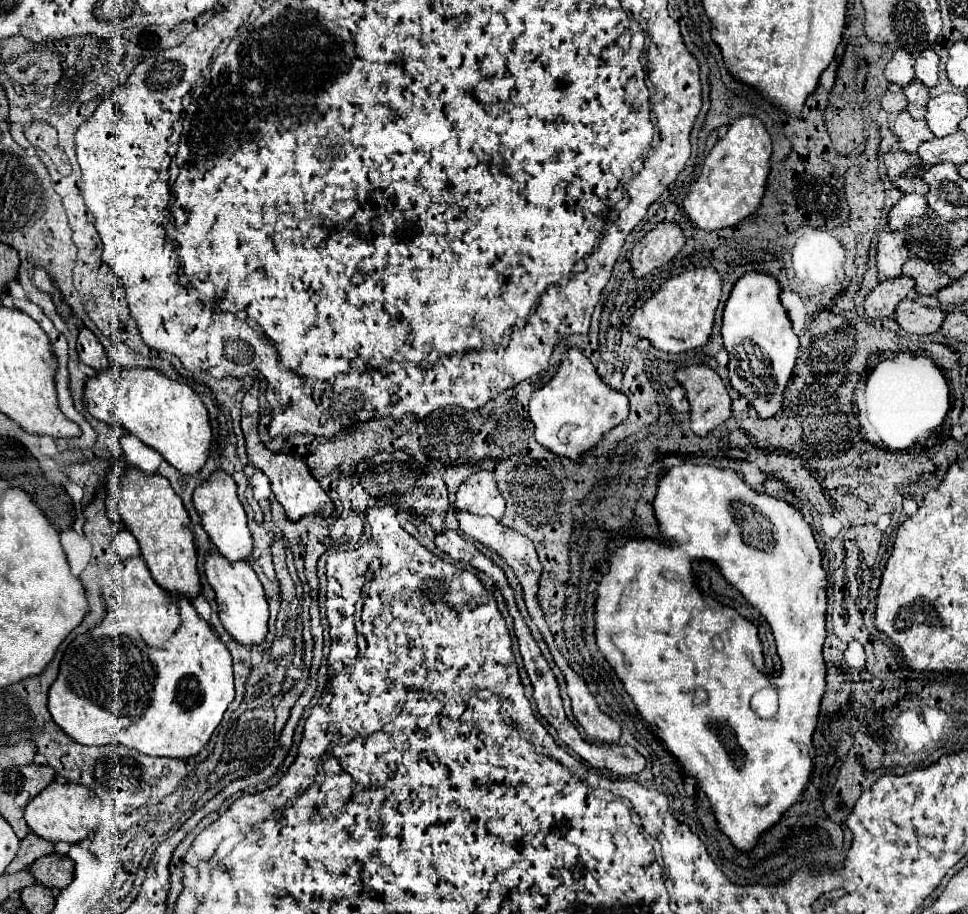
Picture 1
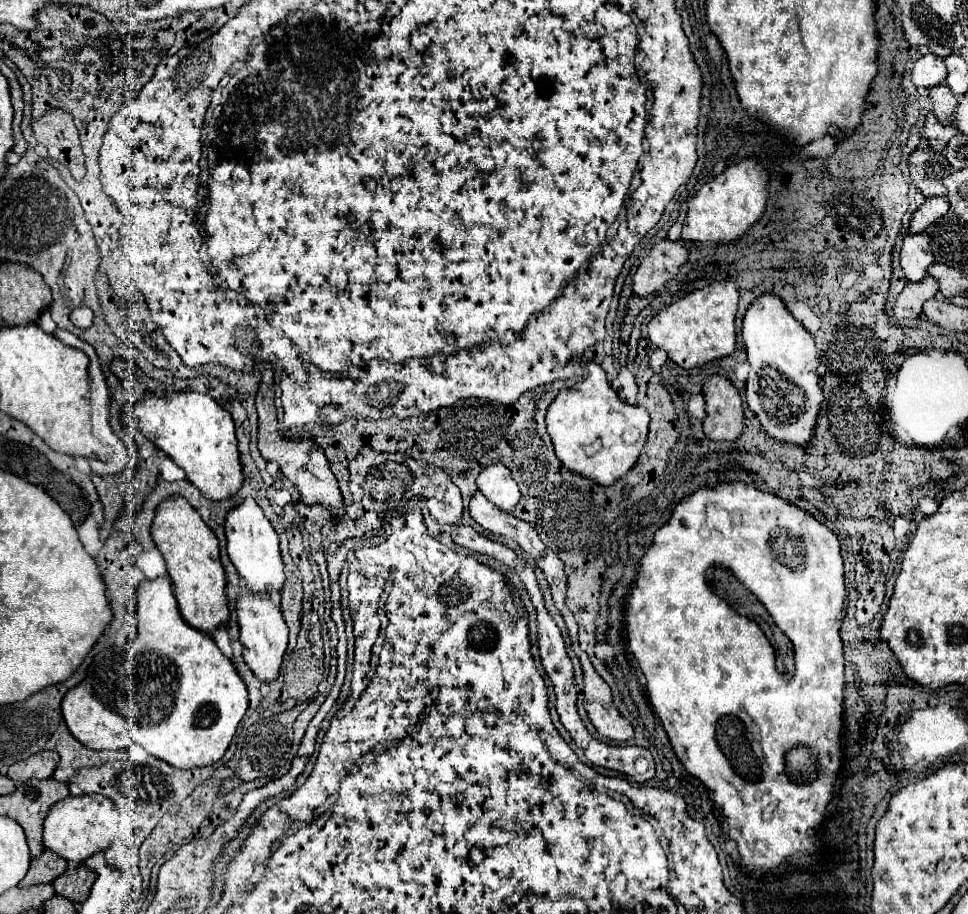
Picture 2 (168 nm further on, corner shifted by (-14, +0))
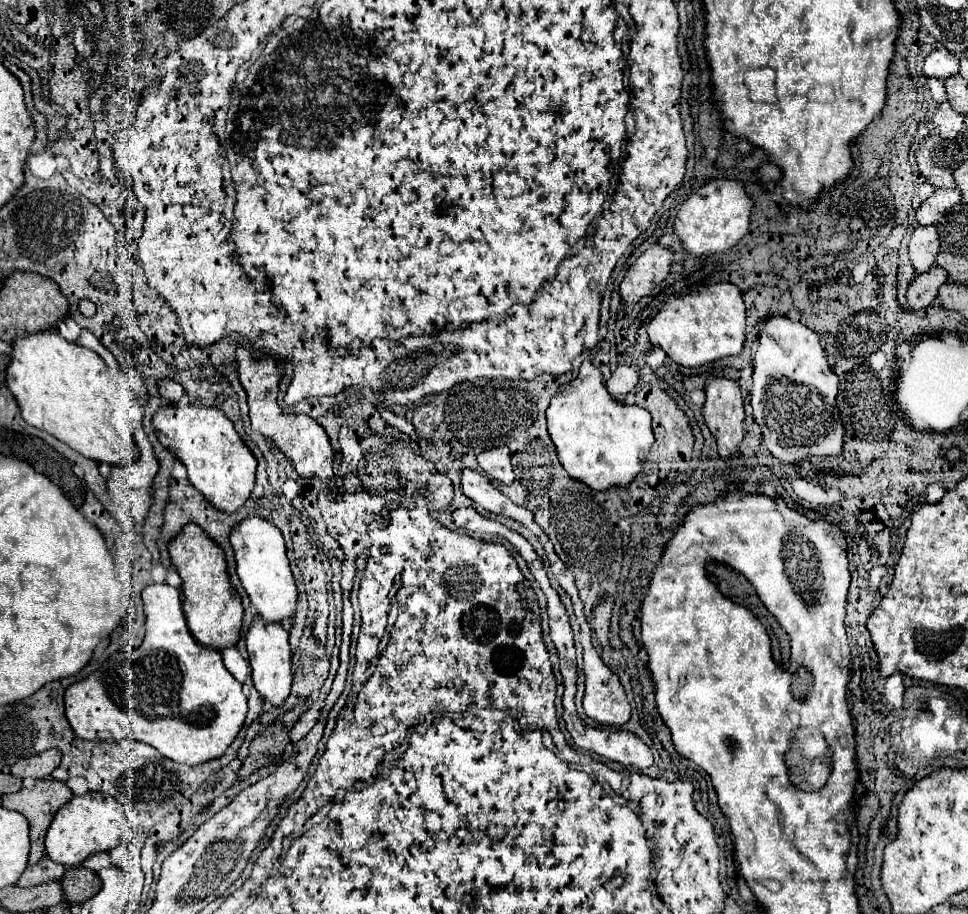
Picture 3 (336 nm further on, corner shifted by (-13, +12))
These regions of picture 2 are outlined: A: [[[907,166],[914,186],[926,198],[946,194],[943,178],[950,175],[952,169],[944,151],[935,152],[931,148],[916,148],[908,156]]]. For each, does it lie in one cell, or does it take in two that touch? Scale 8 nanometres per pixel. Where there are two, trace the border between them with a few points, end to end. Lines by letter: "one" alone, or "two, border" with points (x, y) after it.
A: one

